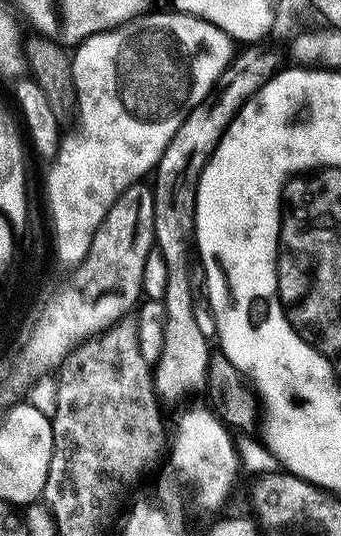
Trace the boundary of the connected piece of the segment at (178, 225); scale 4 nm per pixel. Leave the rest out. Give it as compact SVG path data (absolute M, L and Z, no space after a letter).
M263 46L244 47L244 52L234 57L235 69L224 74L209 95L188 114L185 122L177 126L177 134L173 134L169 146L165 146L158 164L153 169L154 247L161 254L161 258L165 258L167 271L165 295L162 299L167 319L165 346L158 364L154 365L153 375L156 393L164 401L175 400L193 388L202 389L207 378L207 364L210 362L212 349L205 334L201 334L201 329L197 326L197 317L193 315L197 296L196 293L191 293L197 190L199 179L213 150L219 145L219 140L241 110L241 106L246 100L250 100L257 90L261 90L261 86L265 86L265 82L280 71L284 63L283 56L277 49L261 47Z

